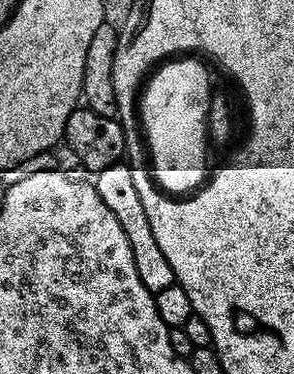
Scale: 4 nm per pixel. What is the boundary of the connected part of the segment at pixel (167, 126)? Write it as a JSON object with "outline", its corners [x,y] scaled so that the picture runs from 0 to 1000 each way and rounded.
{"outline":[[[605,150],[548,168],[510,201],[469,275],[473,329],[500,393],[503,444],[531,495],[568,521],[633,524],[707,476],[711,294],[724,249],[704,182],[660,150]]]}

